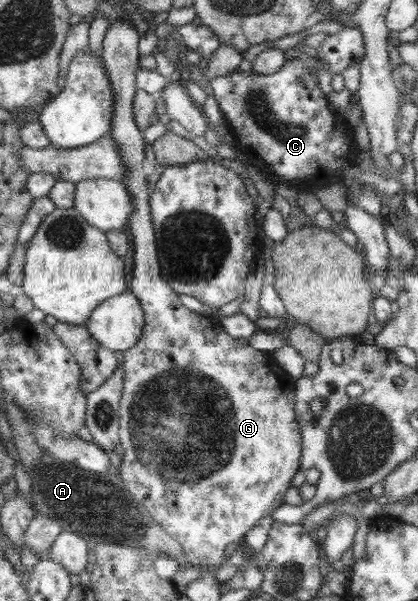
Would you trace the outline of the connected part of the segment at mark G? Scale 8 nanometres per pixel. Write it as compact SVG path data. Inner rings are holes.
M116 17L115 21L108 25L105 37L102 43L102 57L108 70L109 86L112 86L112 128L109 136L113 143L117 143L119 155L122 163L126 168L124 177L120 180L124 183L125 188L132 198L132 213L128 218L126 233L128 235L130 246L133 247L133 270L131 272L131 281L129 282L129 292L138 298L140 306L144 311L143 332L140 334L139 341L131 349L122 353L121 371L123 371L123 386L118 402L118 446L123 449L123 462L119 466L119 474L121 480L125 484L127 493L135 499L147 512L149 516L171 537L173 537L181 547L184 557L189 565L210 570L213 566L223 563L223 550L227 544L235 544L239 540L243 540L244 534L249 528L255 526L263 516L270 515L275 508L283 504L282 498L288 488L291 486L293 475L299 470L300 463L300 431L299 424L294 414L294 396L295 396L295 379L288 376L275 363L271 354L263 351L254 350L249 346L246 339L233 338L229 336L223 327L215 321L211 321L203 314L197 314L189 311L183 305L171 290L171 287L161 280L159 263L156 257L156 248L154 245L154 232L151 224L149 212L149 187L143 178L141 171L141 160L143 160L144 146L140 130L136 127L132 117L132 98L134 91L137 89L136 71L138 68L137 54L137 30L127 23L125 19Z

